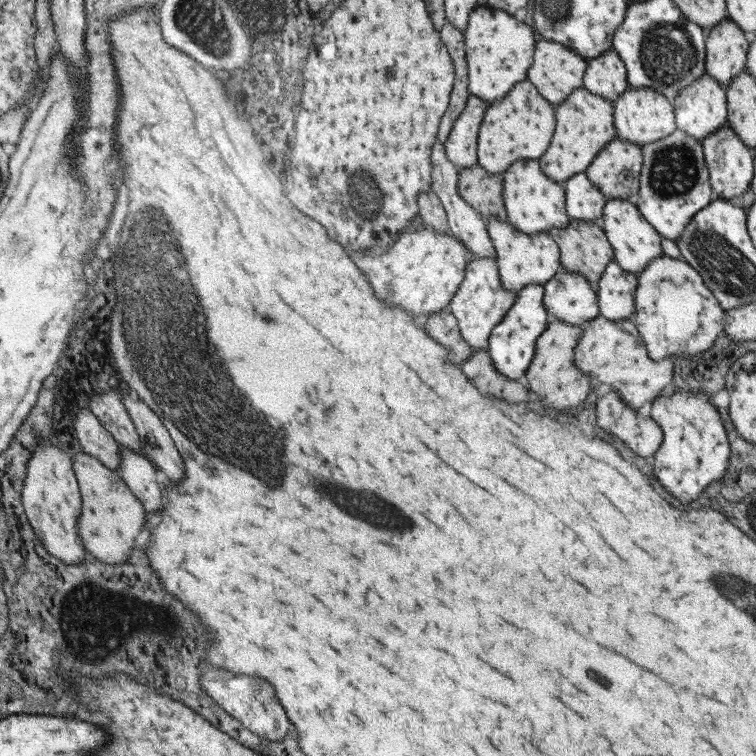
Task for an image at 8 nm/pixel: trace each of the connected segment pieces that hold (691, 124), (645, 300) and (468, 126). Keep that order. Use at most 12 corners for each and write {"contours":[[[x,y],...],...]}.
{"contours":[[[704,73],[672,100],[701,141],[727,124],[726,87]],[[662,255],[632,318],[654,360],[708,351],[725,310],[700,273]],[[470,94],[445,142],[456,168],[477,164],[488,102]]]}

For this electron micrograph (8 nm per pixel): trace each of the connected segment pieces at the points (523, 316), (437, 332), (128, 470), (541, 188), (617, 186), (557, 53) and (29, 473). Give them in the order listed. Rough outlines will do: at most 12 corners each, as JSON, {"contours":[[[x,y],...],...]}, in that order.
{"contours":[[[530,283],[490,333],[494,367],[524,379],[550,316]],[[448,308],[430,313],[424,330],[460,365],[475,353]],[[120,445],[118,470],[148,510],[160,508],[157,467],[142,453]],[[538,159],[502,177],[506,216],[526,235],[563,229],[564,186]],[[615,137],[586,176],[604,197],[633,200],[642,147]],[[556,42],[535,44],[527,78],[557,106],[583,86],[587,60]],[[38,443],[21,500],[44,548],[76,564],[82,494],[70,456]]]}

